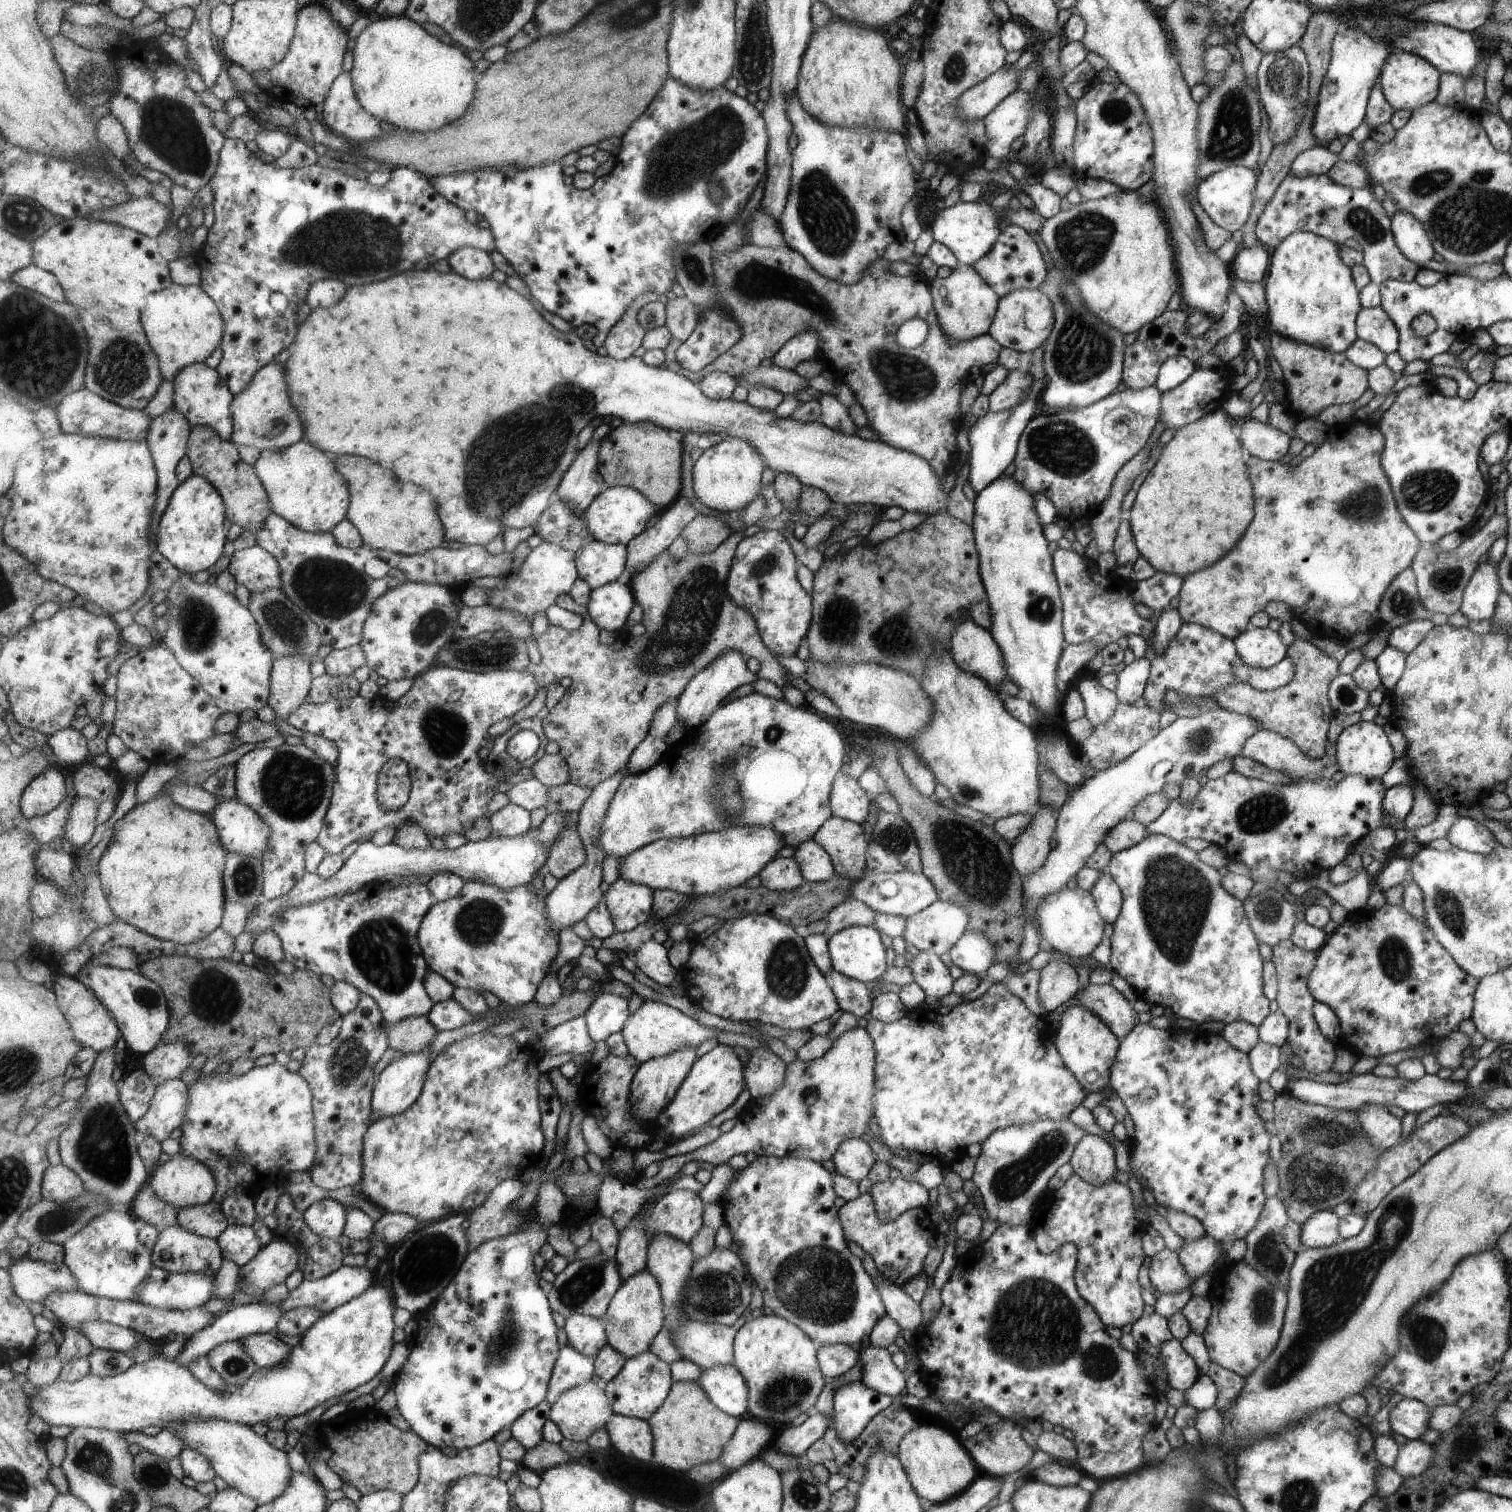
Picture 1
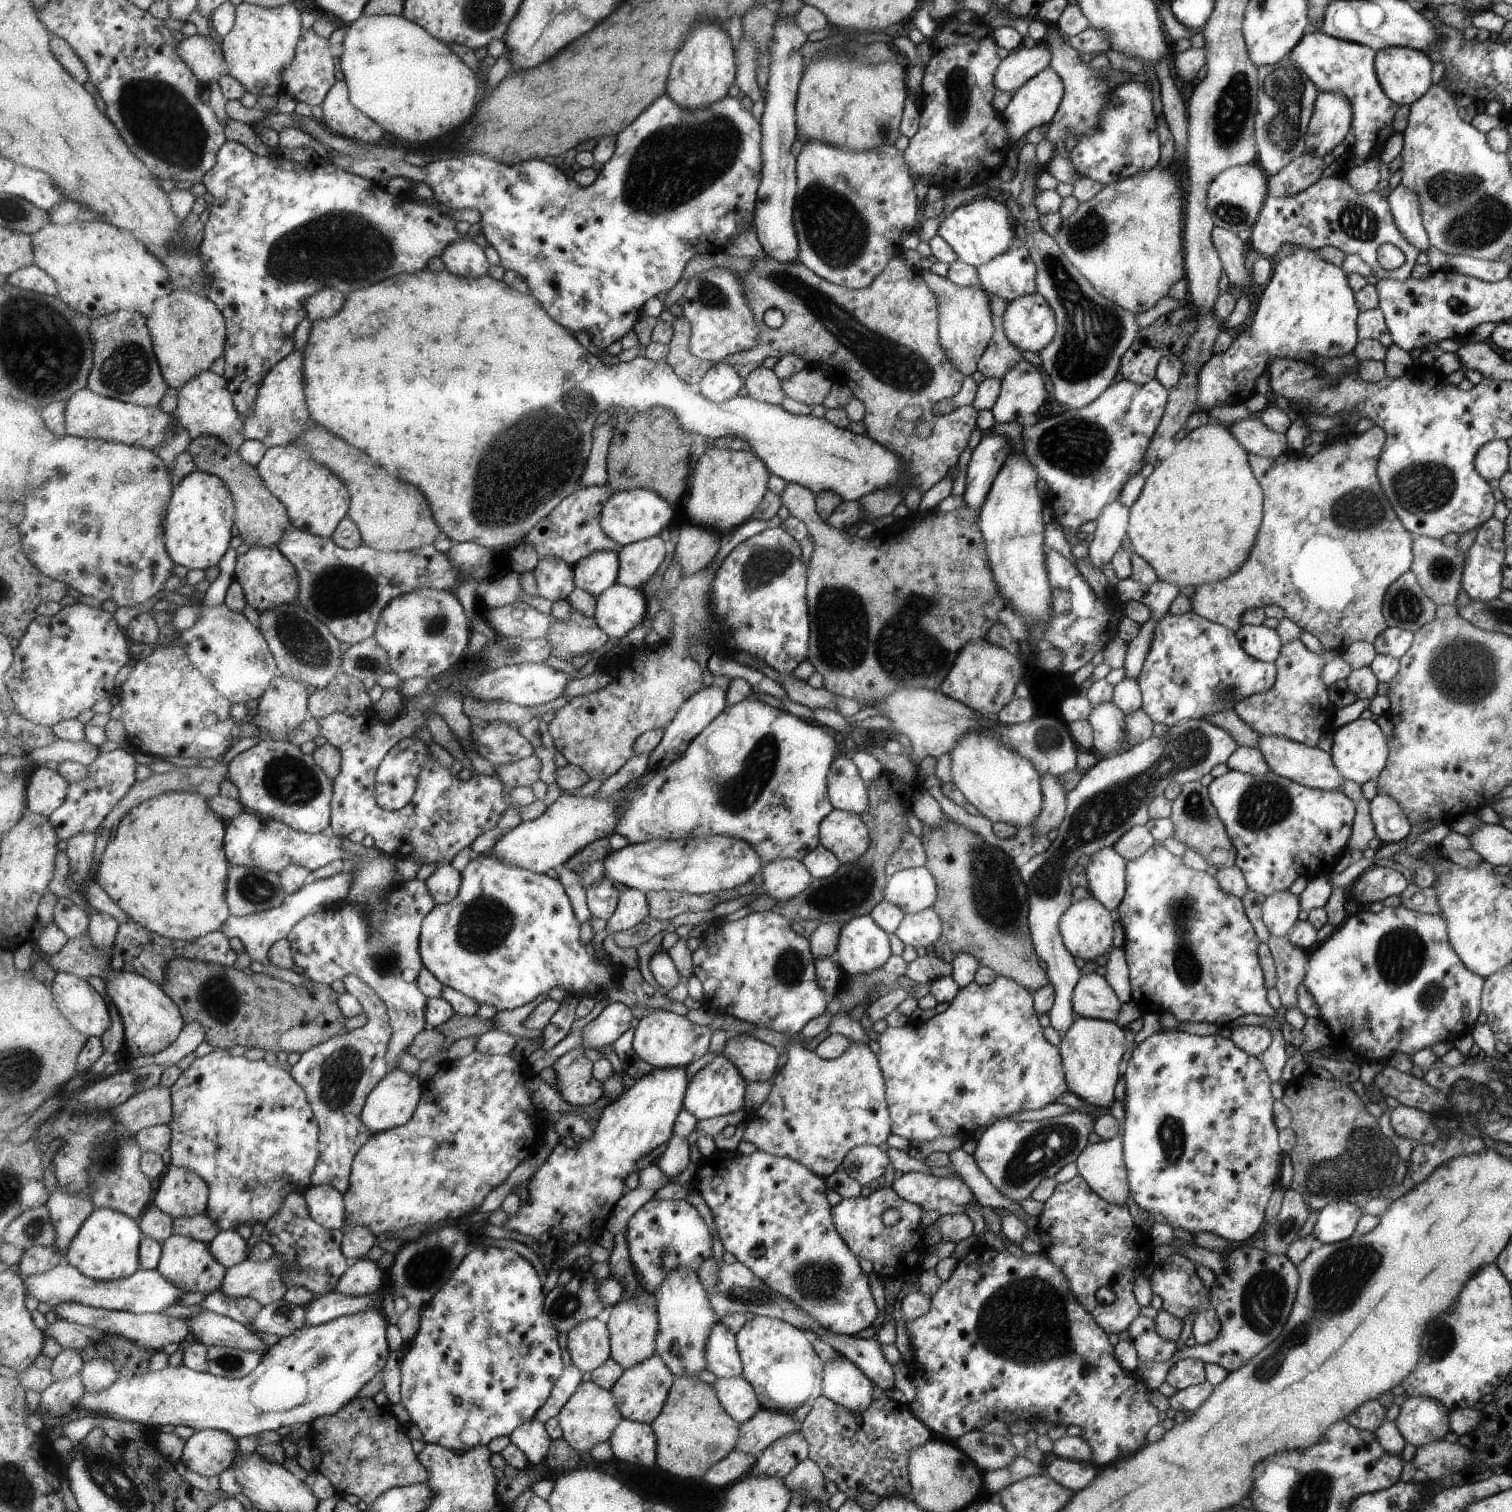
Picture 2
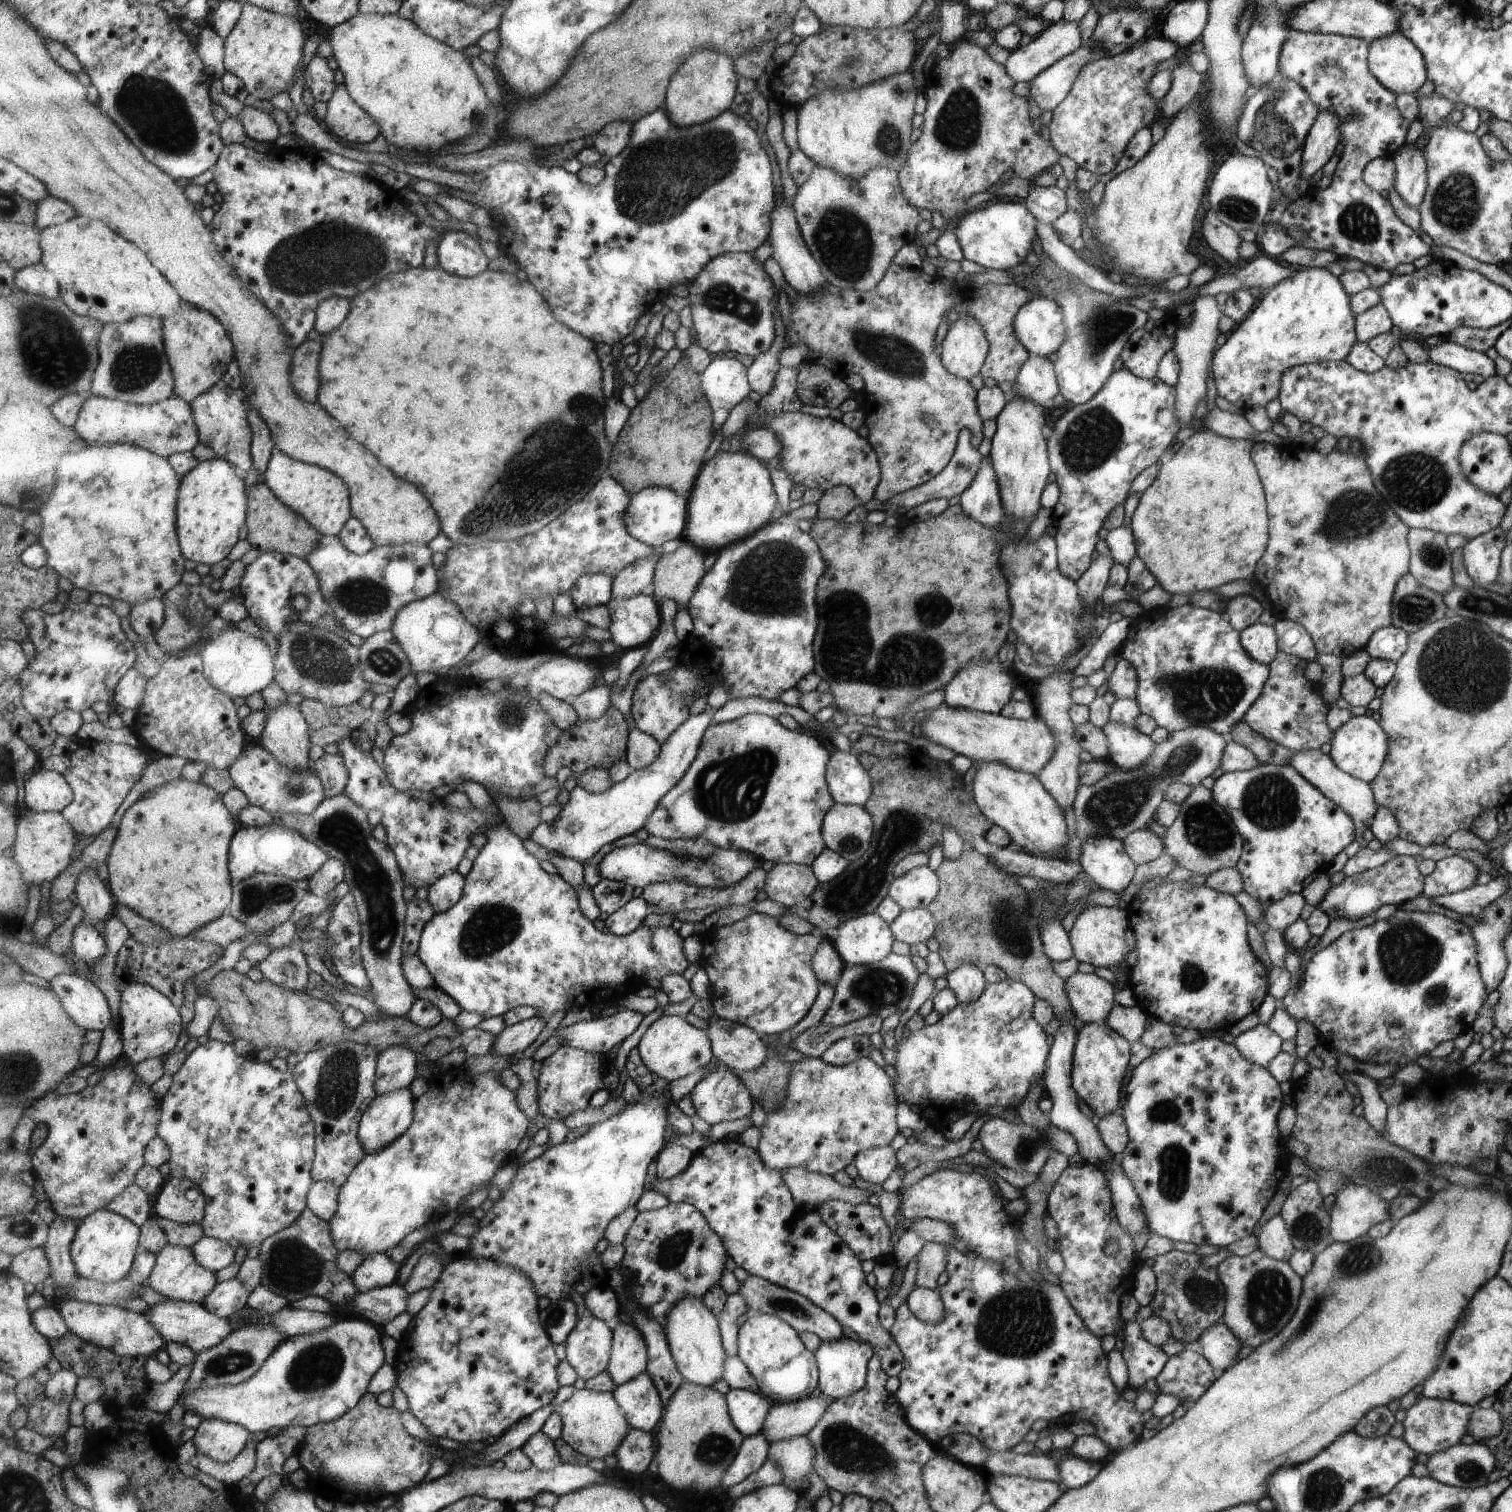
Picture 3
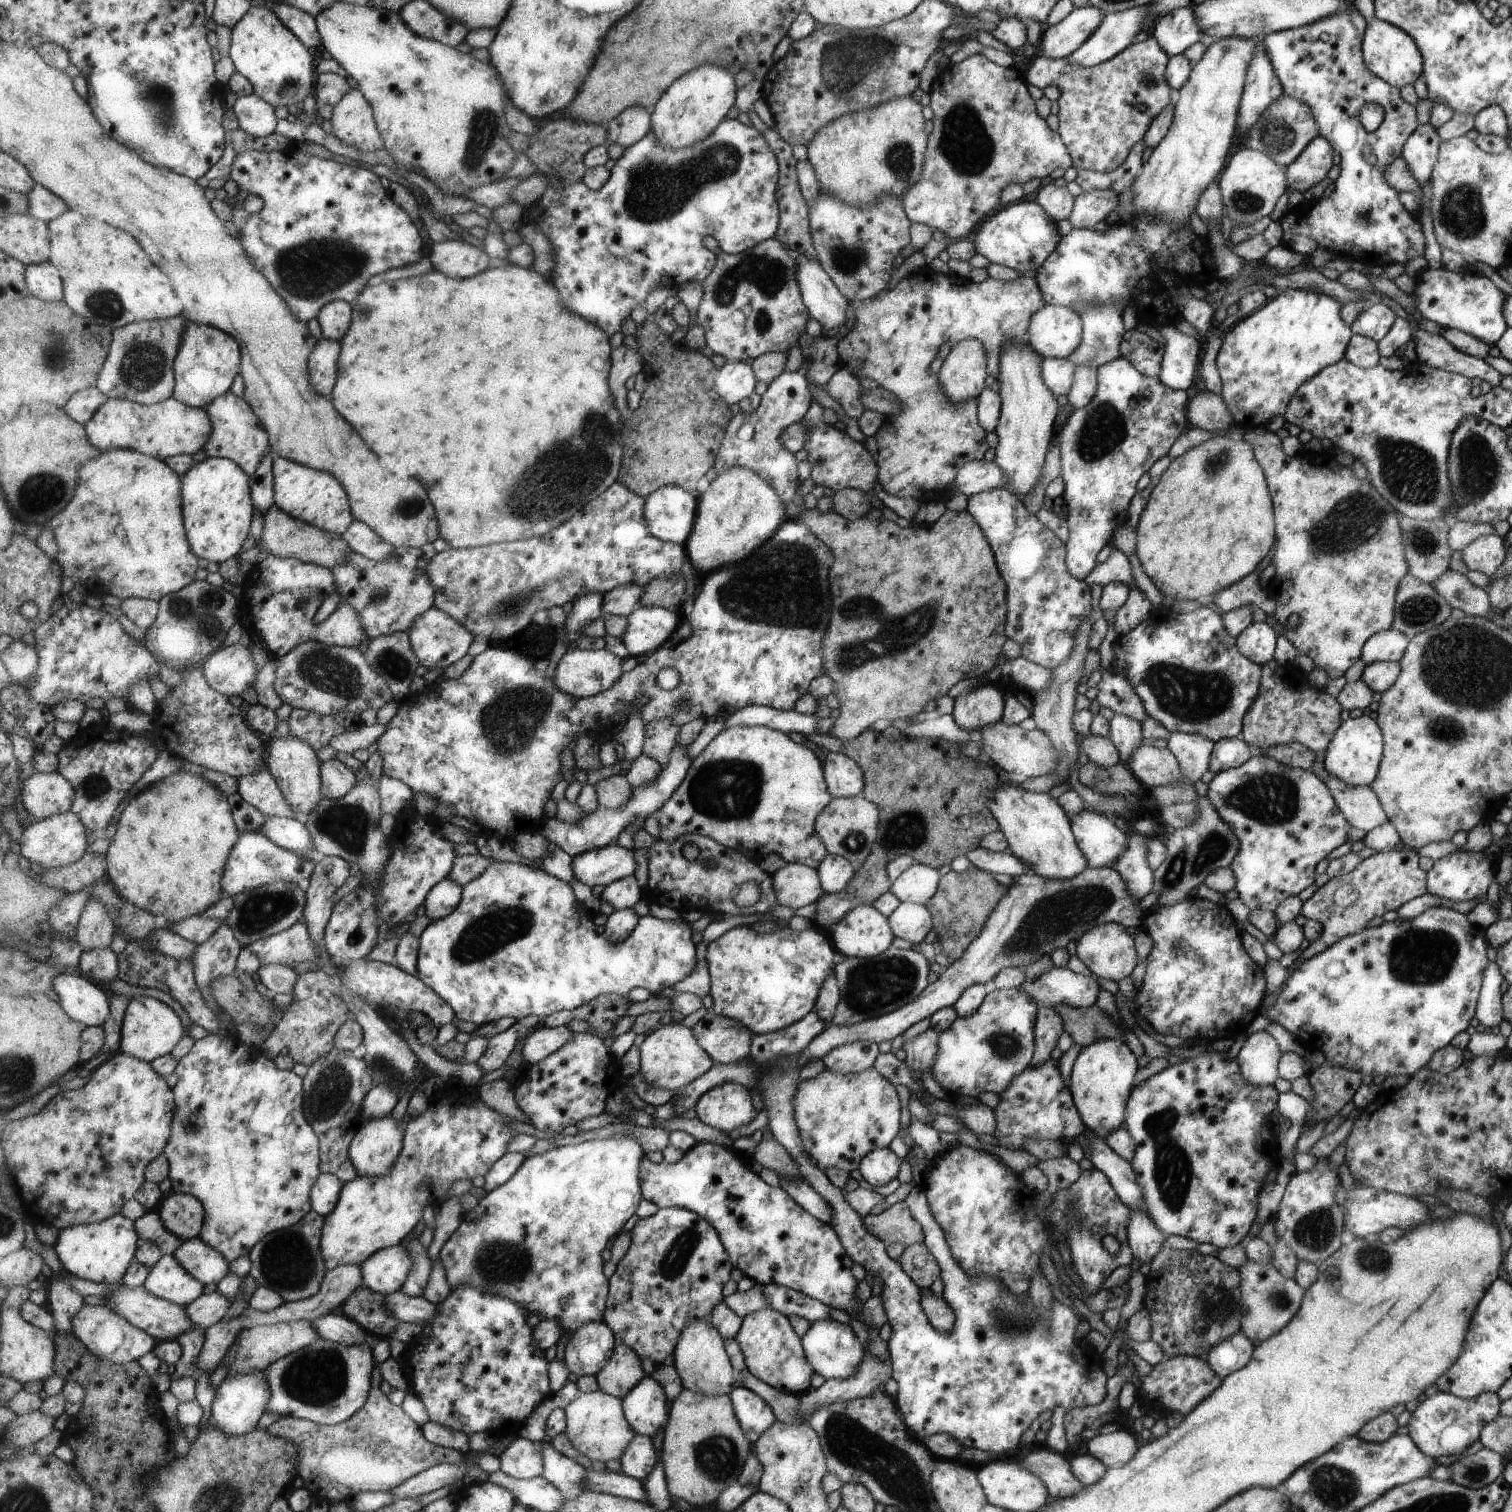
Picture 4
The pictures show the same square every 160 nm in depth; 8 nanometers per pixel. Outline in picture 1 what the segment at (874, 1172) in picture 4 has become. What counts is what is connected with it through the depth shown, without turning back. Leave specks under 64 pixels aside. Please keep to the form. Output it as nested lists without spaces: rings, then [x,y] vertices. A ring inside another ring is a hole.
[[[859,1138],[847,1139],[833,1156],[834,1171],[856,1183],[867,1176],[871,1164],[875,1161],[871,1148]]]

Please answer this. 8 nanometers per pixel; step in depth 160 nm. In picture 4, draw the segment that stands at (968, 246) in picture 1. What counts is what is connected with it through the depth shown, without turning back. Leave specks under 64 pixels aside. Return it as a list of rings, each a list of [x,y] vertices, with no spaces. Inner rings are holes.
[[[1021,200],[983,220],[983,224],[979,224],[975,232],[971,232],[970,241],[975,254],[980,254],[991,263],[1014,269],[1022,274],[1042,267],[1041,262],[1057,250],[1060,241],[1055,224],[1035,202]]]

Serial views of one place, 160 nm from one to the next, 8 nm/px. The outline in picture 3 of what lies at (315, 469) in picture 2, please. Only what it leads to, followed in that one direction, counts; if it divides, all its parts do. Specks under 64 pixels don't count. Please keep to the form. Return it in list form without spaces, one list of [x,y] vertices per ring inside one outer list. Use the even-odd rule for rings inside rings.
[[[273,449],[272,459],[263,474],[271,490],[288,507],[310,521],[322,535],[337,537],[352,517],[353,498],[349,485],[326,468],[295,460],[282,450]]]

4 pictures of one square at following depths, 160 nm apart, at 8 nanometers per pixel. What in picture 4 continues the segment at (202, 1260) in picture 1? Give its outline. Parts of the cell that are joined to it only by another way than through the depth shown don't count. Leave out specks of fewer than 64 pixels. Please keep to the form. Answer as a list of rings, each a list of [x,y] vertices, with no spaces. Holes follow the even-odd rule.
[[[164,1255],[163,1258],[159,1260],[159,1263],[152,1267],[151,1274],[149,1274],[144,1288],[158,1298],[166,1299],[174,1304],[185,1307],[189,1307],[195,1300],[203,1296],[203,1292],[205,1292],[205,1290],[203,1290],[205,1284],[203,1284],[201,1280],[197,1280],[191,1272],[187,1272],[187,1270],[179,1264],[179,1260],[177,1260],[174,1255]]]

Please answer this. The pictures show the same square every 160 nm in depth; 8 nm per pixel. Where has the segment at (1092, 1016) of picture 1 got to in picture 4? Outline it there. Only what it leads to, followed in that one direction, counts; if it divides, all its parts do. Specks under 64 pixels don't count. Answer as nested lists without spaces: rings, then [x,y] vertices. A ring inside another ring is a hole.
[[[1113,1038],[1093,1040],[1083,1046],[1073,1062],[1069,1076],[1069,1092],[1074,1100],[1075,1109],[1085,1128],[1089,1128],[1095,1136],[1105,1136],[1119,1129],[1125,1118],[1125,1100],[1128,1100],[1133,1076],[1137,1072],[1137,1058],[1123,1042]]]

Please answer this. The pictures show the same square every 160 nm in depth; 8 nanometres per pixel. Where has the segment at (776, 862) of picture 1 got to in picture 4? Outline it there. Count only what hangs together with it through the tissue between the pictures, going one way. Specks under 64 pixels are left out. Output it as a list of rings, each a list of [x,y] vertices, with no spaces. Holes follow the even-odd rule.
[[[785,864],[772,877],[777,902],[793,911],[813,903],[822,894],[817,870],[806,865]]]

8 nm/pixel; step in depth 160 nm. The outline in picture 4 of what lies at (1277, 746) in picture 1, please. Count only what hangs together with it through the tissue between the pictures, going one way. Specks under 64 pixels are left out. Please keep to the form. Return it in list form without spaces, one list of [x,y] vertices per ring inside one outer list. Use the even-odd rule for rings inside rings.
[[[1327,775],[1323,782],[1333,794],[1335,805],[1351,827],[1363,833],[1374,830],[1387,821],[1377,794],[1368,786],[1358,786]]]

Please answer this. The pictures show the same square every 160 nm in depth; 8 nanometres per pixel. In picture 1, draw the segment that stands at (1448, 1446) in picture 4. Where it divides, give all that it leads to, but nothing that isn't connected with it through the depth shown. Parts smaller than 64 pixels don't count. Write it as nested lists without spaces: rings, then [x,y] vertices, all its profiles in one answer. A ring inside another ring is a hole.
[[[1403,1397],[1388,1413],[1391,1432],[1405,1440],[1419,1439],[1430,1428],[1430,1409],[1417,1399]]]

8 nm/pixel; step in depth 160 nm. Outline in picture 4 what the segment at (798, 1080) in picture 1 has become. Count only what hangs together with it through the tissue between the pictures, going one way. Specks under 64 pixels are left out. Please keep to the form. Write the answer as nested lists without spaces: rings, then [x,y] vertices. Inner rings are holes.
[[[870,1067],[859,1074],[838,1074],[824,1069],[815,1077],[797,1082],[792,1099],[793,1122],[799,1134],[803,1152],[811,1158],[815,1168],[825,1172],[825,1168],[837,1168],[850,1173],[862,1163],[862,1157],[875,1149],[888,1147],[893,1136],[899,1132],[899,1100],[895,1088],[886,1078],[879,1076],[875,1068]]]

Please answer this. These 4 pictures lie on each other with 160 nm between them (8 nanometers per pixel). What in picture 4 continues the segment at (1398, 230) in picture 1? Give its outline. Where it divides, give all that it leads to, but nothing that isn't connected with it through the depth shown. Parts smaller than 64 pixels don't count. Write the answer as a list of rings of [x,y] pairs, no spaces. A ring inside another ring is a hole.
[[[1428,123],[1419,125],[1406,141],[1401,158],[1405,160],[1407,170],[1411,172],[1411,178],[1415,180],[1418,189],[1430,180],[1438,161],[1439,144],[1442,142],[1437,130]]]

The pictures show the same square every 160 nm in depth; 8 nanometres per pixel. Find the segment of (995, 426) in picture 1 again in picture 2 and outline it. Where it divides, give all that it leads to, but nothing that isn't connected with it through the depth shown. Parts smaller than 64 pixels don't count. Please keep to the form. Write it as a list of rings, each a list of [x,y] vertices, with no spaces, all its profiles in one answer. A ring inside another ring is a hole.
[[[982,434],[965,468],[963,502],[970,509],[978,510],[986,502],[995,475],[1009,455],[1010,448],[1003,434]]]

